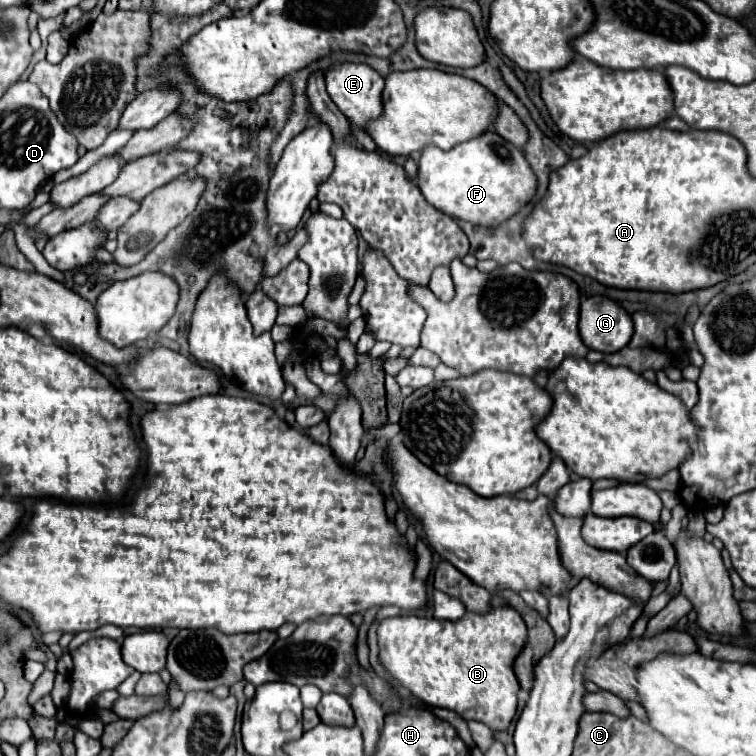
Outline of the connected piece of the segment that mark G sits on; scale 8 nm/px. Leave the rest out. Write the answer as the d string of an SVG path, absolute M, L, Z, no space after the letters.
M589 296L581 302L579 334L585 346L603 354L625 348L633 336L633 320L625 308L607 296Z

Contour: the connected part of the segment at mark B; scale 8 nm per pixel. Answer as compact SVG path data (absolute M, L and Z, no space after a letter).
M497 606L485 614L465 612L459 620L437 620L419 618L413 614L385 618L377 628L379 660L389 674L407 688L415 698L429 706L439 706L457 712L465 720L477 720L487 724L491 730L507 730L517 710L519 682L513 674L513 660L521 652L527 638L523 618L511 606Z

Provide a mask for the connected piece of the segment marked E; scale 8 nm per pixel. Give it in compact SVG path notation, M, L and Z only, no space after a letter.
M337 62L325 72L325 84L331 100L337 104L337 108L353 120L357 126L363 128L363 122L369 118L377 118L381 114L381 90L383 90L383 76L377 74L369 64L365 62Z

